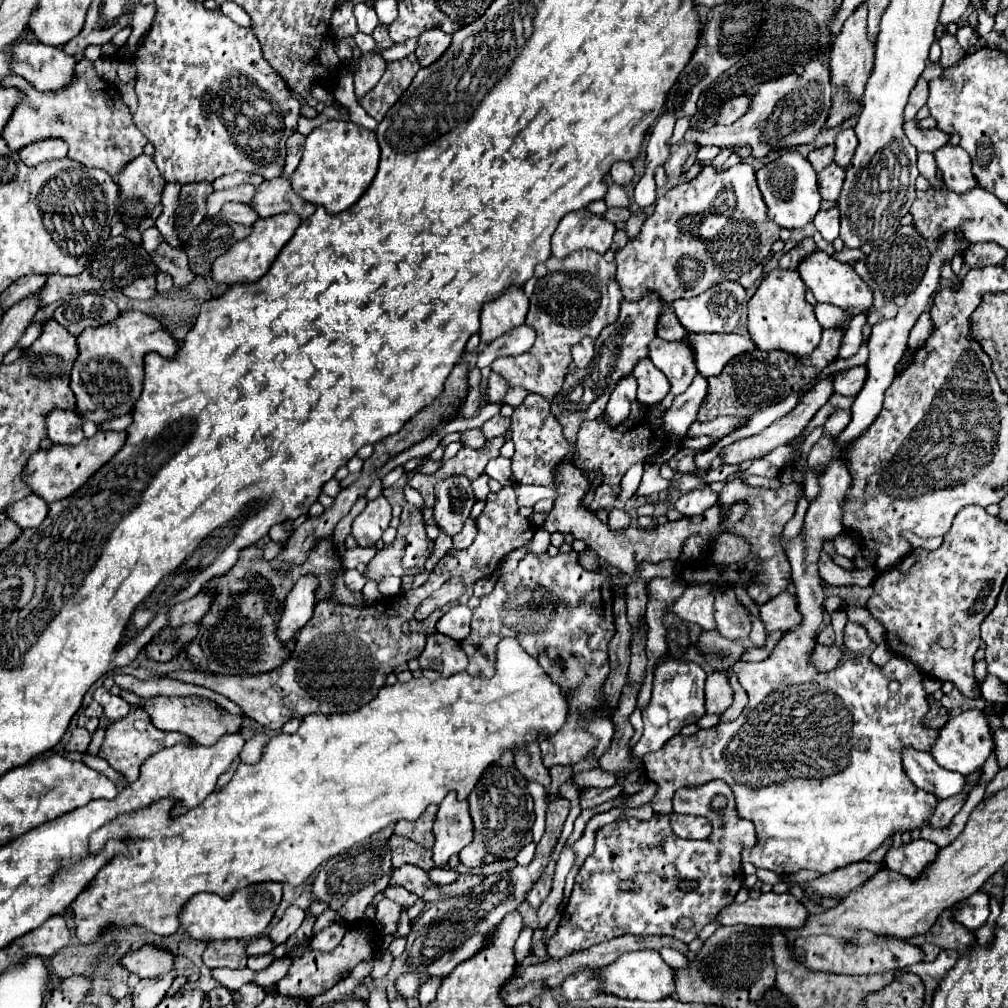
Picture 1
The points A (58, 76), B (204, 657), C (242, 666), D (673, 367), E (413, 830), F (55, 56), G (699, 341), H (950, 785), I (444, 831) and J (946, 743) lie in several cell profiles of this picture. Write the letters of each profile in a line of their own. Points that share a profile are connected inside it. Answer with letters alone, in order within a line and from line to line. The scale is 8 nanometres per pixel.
A F
B C
D
E
G
H
I
J

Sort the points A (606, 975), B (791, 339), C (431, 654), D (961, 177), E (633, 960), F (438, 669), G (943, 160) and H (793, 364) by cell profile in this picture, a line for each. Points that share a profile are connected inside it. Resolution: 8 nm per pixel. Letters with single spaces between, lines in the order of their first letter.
A E
B
C F
D G
H

